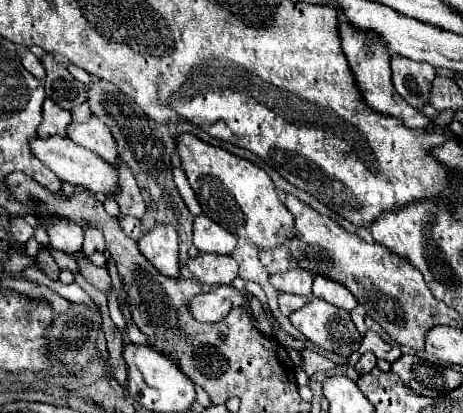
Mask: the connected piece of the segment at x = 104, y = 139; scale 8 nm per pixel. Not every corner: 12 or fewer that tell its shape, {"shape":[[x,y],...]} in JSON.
{"shape":[[98,117],[70,123],[70,141],[116,165],[114,139]]}

